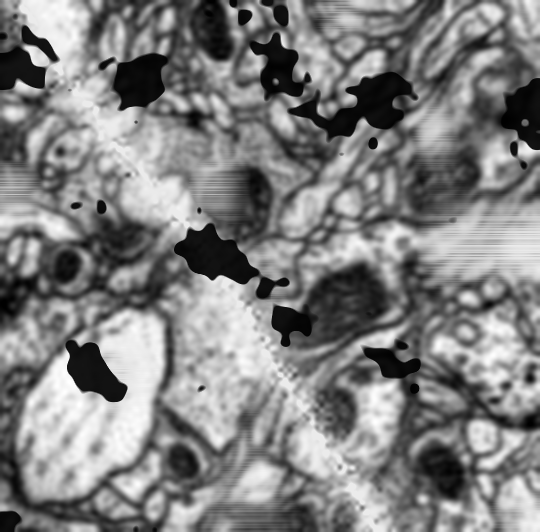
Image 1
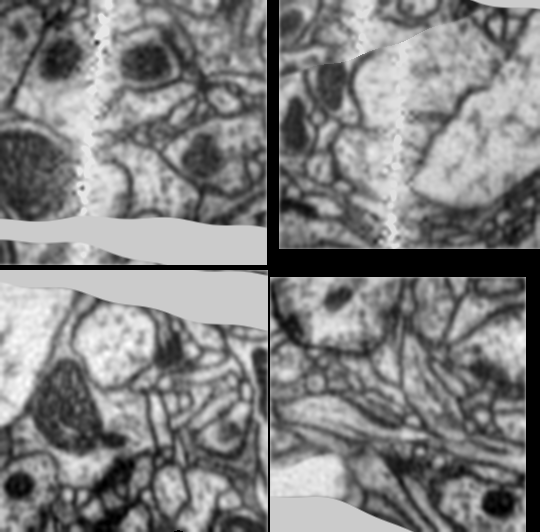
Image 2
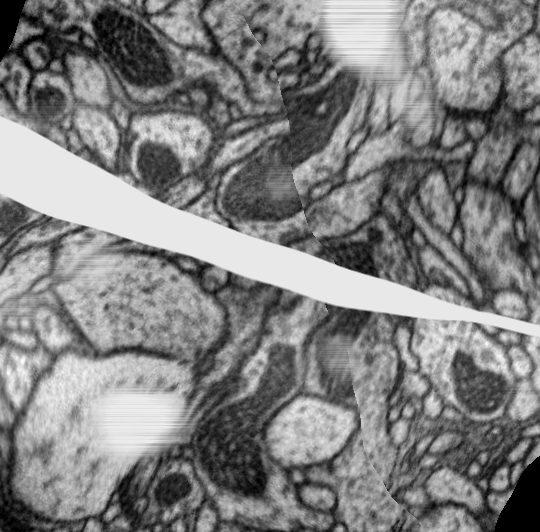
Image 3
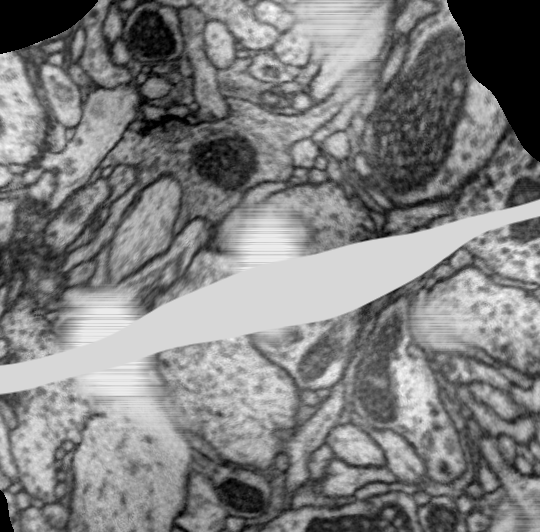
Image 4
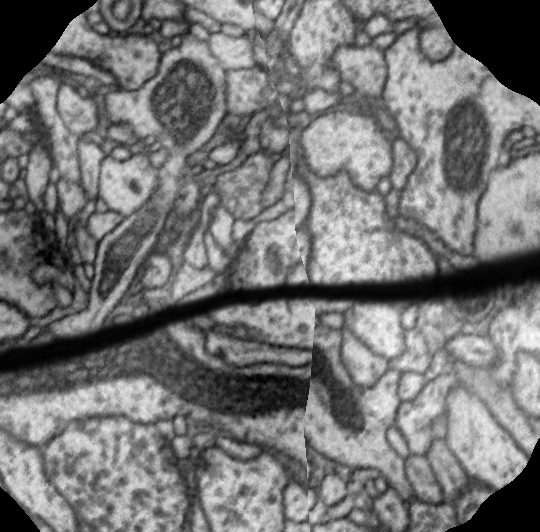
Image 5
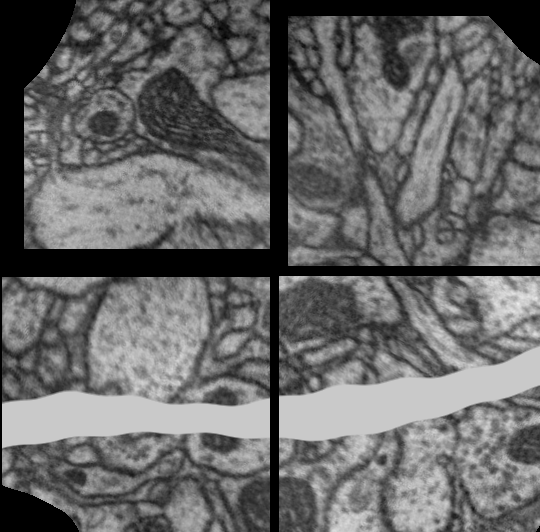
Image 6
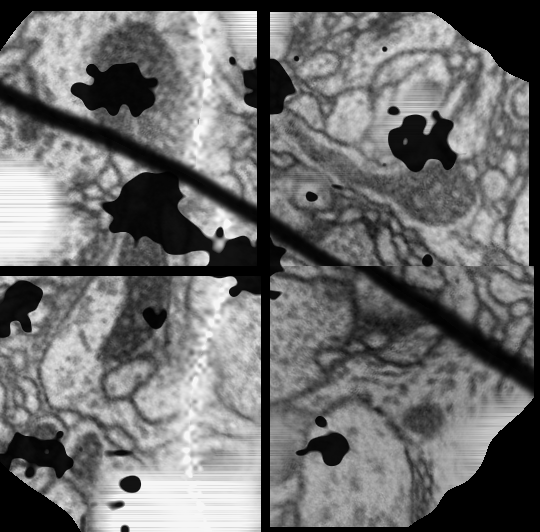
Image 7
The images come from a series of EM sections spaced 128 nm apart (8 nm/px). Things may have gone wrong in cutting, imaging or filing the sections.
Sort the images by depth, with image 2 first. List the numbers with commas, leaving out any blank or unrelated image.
2, 6, 3, 1, 4, 7, 5

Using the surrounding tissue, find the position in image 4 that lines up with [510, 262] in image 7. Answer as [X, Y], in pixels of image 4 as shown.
[46, 157]

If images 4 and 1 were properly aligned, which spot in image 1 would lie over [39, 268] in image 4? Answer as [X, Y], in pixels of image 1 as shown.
[43, 190]

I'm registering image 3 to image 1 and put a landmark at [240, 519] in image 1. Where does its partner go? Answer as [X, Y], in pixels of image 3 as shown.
[8, 260]

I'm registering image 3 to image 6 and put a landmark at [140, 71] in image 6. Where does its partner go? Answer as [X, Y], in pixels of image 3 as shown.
[232, 512]

